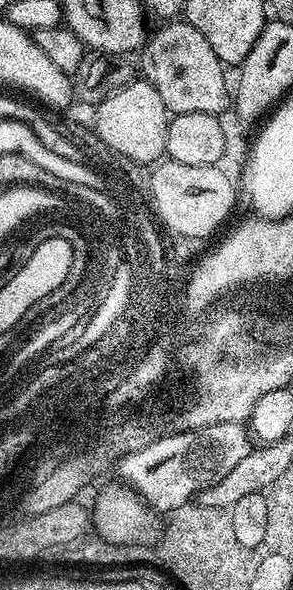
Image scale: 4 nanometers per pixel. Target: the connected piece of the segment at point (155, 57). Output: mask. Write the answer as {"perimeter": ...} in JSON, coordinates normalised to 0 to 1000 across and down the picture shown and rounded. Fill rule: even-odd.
{"perimeter":[[[580,34],[515,56],[481,80],[485,119],[495,137],[546,156],[584,195],[628,192],[717,192],[754,195],[754,186],[788,178],[792,159],[771,154],[765,108],[737,95],[724,75],[631,34]]]}

